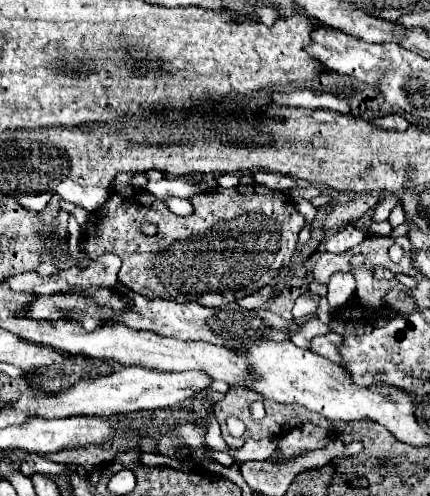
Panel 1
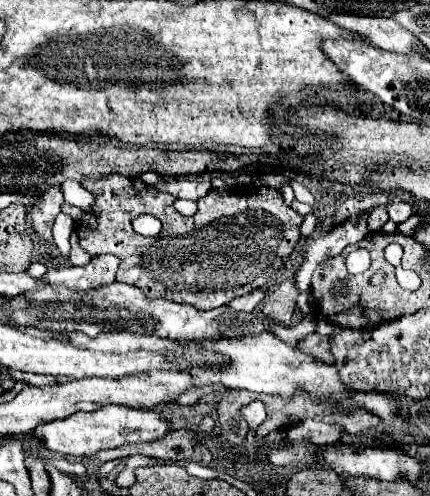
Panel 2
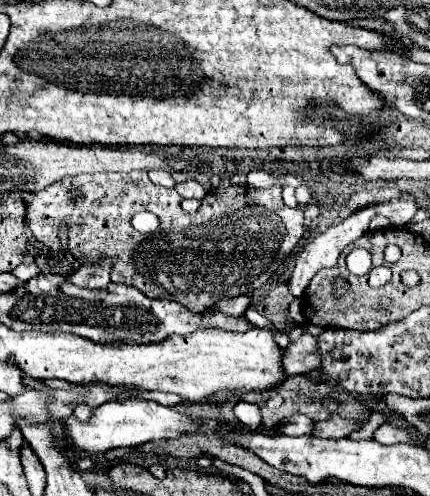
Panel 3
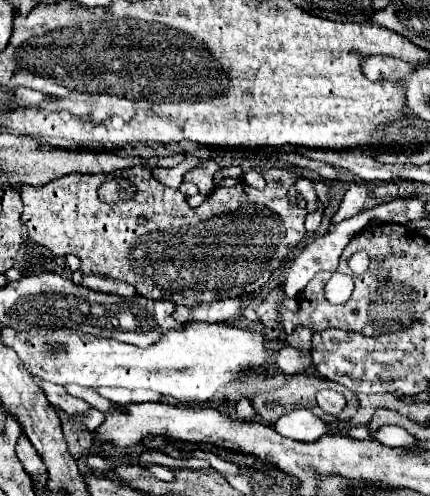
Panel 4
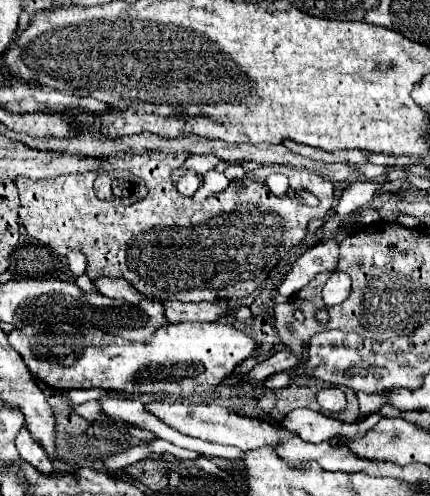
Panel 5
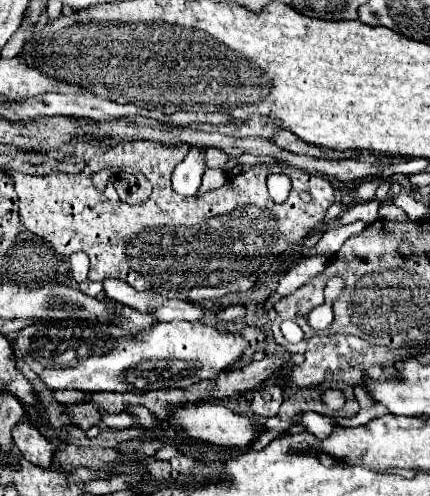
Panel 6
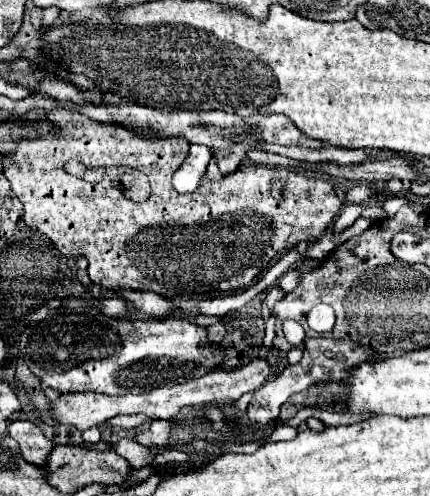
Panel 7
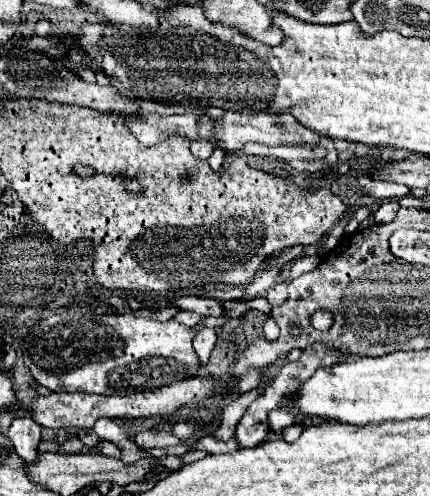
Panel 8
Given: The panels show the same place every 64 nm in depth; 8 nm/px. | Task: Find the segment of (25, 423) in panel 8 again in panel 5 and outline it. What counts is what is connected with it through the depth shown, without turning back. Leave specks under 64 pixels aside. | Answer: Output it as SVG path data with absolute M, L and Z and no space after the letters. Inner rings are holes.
M24 428L20 430L20 436L16 436L16 448L18 448L20 458L22 458L24 462L32 464L40 474L46 474L46 476L52 474L54 466L52 466L52 462L48 460L46 452L40 450L40 444L36 444L36 442L32 440L32 436L28 436L28 432L26 432Z

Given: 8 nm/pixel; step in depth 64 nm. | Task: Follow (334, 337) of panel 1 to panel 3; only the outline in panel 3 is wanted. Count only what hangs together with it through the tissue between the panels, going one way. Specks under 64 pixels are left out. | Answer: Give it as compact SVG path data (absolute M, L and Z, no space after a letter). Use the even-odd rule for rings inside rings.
M302 334L298 340L294 340L284 354L284 370L294 374L306 374L314 368L320 368L322 364L322 352L318 348L318 338L310 334Z

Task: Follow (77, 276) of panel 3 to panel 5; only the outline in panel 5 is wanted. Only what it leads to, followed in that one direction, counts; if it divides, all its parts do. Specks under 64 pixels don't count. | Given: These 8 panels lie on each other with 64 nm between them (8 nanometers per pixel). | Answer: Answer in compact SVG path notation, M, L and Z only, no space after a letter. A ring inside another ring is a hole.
M98 278L92 280L92 284L96 286L96 290L108 298L116 298L116 300L126 300L130 304L138 304L144 296L132 286L128 284L124 278Z

